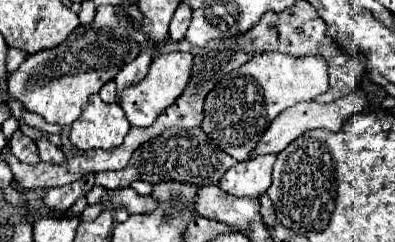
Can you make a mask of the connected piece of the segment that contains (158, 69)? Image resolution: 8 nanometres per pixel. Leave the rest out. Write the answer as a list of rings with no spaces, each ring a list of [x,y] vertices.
[[[165,53],[165,55],[155,57],[151,63],[151,69],[149,69],[149,75],[141,83],[131,85],[129,89],[123,91],[121,107],[123,107],[129,123],[135,127],[153,125],[153,121],[169,105],[173,105],[177,101],[177,97],[183,93],[183,89],[187,87],[189,77],[191,77],[191,67],[193,67],[193,55],[191,53]]]

